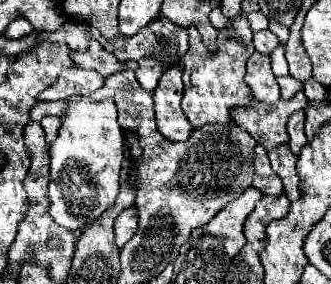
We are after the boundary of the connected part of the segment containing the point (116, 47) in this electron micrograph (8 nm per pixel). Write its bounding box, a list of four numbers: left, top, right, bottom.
[96,18,188,62]

